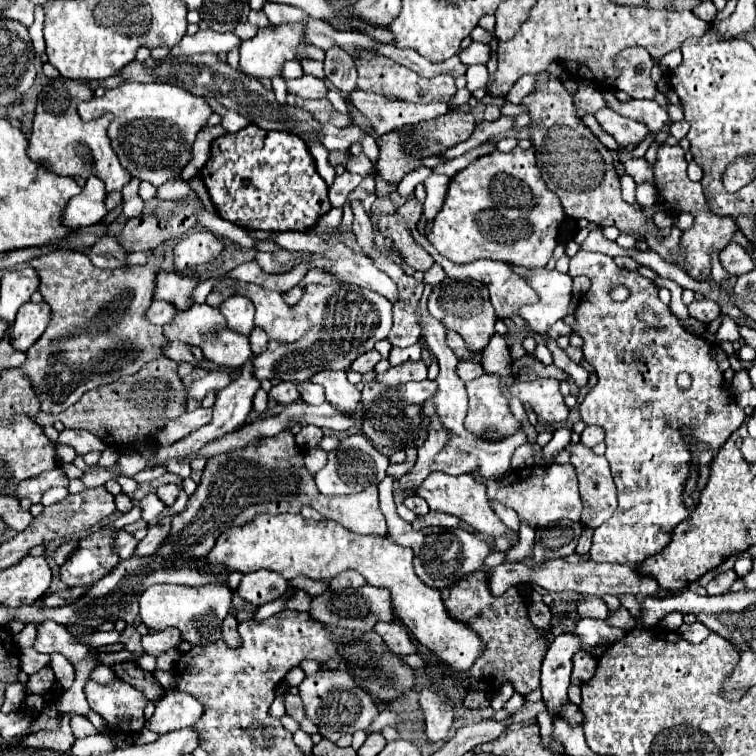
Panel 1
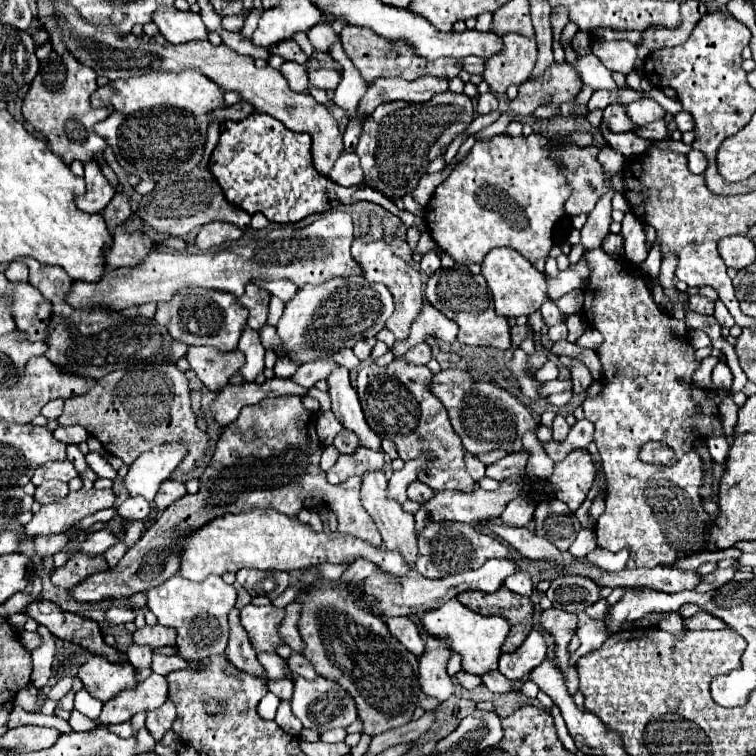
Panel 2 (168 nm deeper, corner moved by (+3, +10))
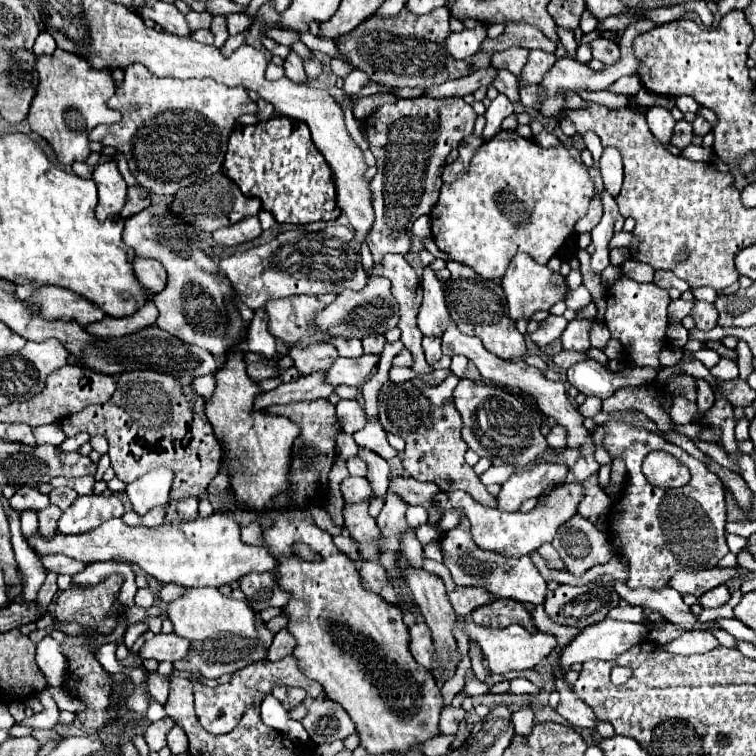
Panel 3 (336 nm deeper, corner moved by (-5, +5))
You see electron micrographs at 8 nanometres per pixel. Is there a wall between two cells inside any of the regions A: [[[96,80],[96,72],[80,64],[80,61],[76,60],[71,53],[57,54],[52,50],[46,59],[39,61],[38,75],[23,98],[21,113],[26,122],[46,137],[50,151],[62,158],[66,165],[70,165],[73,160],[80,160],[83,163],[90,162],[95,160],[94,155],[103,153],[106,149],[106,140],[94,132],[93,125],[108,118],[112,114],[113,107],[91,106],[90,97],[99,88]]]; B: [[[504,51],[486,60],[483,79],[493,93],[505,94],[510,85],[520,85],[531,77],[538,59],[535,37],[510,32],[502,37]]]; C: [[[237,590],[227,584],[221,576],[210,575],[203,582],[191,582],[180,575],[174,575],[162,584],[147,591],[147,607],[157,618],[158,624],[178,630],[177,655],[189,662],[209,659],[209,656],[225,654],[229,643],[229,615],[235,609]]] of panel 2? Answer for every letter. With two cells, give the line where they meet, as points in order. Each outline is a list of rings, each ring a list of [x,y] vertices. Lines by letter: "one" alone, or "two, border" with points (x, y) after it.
A: one
B: one
C: one

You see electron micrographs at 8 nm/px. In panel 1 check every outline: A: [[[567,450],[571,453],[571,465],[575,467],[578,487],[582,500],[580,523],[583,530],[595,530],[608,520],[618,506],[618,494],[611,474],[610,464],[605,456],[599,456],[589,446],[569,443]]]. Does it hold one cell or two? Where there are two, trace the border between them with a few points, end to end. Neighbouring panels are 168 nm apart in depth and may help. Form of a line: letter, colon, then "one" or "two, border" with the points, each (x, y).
A: one

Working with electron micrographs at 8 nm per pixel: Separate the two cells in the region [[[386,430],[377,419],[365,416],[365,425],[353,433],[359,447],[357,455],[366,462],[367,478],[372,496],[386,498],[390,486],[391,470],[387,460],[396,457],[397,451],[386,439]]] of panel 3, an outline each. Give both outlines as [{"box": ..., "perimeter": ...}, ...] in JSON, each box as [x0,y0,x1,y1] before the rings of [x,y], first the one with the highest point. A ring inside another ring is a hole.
[{"box":[353,415,397,460],"perimeter":[[[366,415],[364,427],[353,433],[353,436],[359,449],[369,449],[369,451],[381,455],[384,459],[390,460],[396,457],[397,451],[388,443],[386,433],[377,419]]]},{"box":[357,449,391,498],"perimeter":[[[359,449],[357,455],[366,462],[367,478],[372,489],[371,497],[386,498],[391,477],[391,470],[387,460],[381,455],[369,451],[369,449]]]}]

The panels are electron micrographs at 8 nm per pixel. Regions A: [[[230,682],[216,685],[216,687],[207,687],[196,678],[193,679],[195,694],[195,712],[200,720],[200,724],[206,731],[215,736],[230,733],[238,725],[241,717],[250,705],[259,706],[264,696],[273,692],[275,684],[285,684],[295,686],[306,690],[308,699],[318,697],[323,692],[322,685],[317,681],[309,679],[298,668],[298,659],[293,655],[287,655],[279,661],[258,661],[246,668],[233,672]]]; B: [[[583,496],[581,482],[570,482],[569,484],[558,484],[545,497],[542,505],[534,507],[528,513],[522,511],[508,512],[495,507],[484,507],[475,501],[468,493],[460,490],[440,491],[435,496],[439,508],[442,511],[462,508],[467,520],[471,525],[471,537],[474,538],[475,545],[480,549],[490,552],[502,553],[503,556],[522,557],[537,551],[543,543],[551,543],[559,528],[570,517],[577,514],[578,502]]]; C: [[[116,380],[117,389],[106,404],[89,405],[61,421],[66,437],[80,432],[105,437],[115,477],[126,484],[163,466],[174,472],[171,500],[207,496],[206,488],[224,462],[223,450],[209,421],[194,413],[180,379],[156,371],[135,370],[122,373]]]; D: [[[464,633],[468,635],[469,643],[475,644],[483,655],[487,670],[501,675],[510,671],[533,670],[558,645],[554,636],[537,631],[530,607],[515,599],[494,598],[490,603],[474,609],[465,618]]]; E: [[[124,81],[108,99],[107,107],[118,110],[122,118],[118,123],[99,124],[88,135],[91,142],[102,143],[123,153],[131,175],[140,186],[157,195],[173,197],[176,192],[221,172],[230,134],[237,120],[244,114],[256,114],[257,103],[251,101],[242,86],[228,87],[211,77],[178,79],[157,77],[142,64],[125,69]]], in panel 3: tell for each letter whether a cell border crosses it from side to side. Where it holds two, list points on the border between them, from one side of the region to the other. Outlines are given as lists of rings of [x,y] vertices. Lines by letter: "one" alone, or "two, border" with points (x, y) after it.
A: one
B: one
C: one
D: two, border (468, 617), (487, 626), (505, 627), (517, 623), (530, 632), (537, 631)
E: one

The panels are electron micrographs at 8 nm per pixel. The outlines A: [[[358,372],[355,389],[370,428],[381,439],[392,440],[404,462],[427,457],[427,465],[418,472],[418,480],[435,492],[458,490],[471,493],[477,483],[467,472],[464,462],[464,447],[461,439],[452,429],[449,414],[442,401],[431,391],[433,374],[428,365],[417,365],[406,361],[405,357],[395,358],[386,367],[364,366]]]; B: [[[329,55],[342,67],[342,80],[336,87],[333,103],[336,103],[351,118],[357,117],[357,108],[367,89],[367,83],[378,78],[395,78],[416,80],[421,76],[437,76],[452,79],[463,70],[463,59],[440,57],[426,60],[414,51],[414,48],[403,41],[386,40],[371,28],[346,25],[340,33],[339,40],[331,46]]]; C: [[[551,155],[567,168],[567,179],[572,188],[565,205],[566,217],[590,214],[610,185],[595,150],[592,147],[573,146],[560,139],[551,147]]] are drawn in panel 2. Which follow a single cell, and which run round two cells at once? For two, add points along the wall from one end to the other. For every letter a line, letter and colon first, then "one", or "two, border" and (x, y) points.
A: one
B: two, border (339, 39), (345, 53), (359, 74), (367, 82)
C: one

